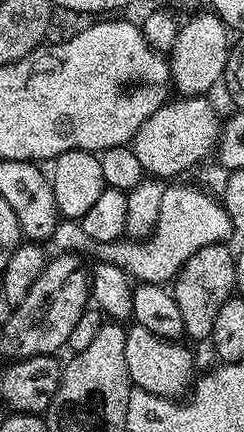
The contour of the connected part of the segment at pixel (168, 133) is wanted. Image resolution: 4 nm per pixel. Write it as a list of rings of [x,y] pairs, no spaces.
[[[180,96],[162,106],[144,125],[143,131],[136,134],[132,141],[134,150],[147,175],[161,180],[170,180],[183,170],[192,170],[199,162],[213,157],[221,141],[222,118],[204,96]]]

